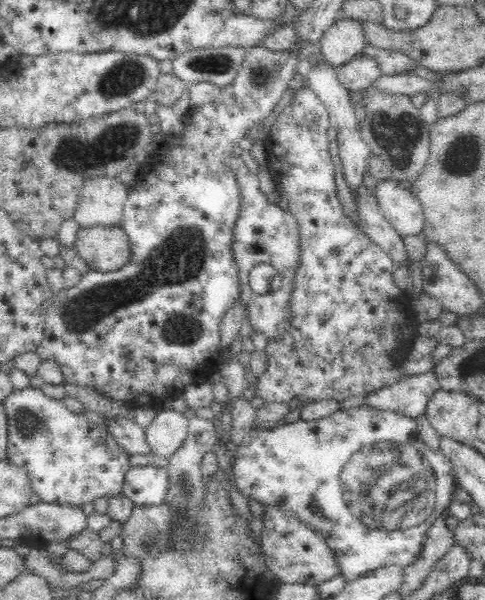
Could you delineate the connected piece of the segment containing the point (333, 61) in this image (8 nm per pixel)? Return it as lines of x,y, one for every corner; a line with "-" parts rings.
348,18
342,19
325,31
320,43
323,58
333,67
342,66
359,56
361,48
368,45
362,35
363,22

